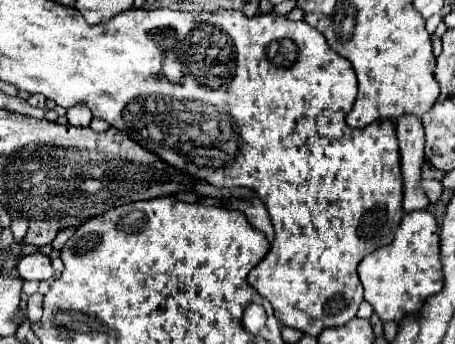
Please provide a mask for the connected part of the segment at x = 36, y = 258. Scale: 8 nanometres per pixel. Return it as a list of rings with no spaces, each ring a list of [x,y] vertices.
[[[36,251],[32,255],[24,255],[18,265],[18,275],[24,281],[50,281],[54,277],[54,269],[52,269],[52,261],[48,255]]]

